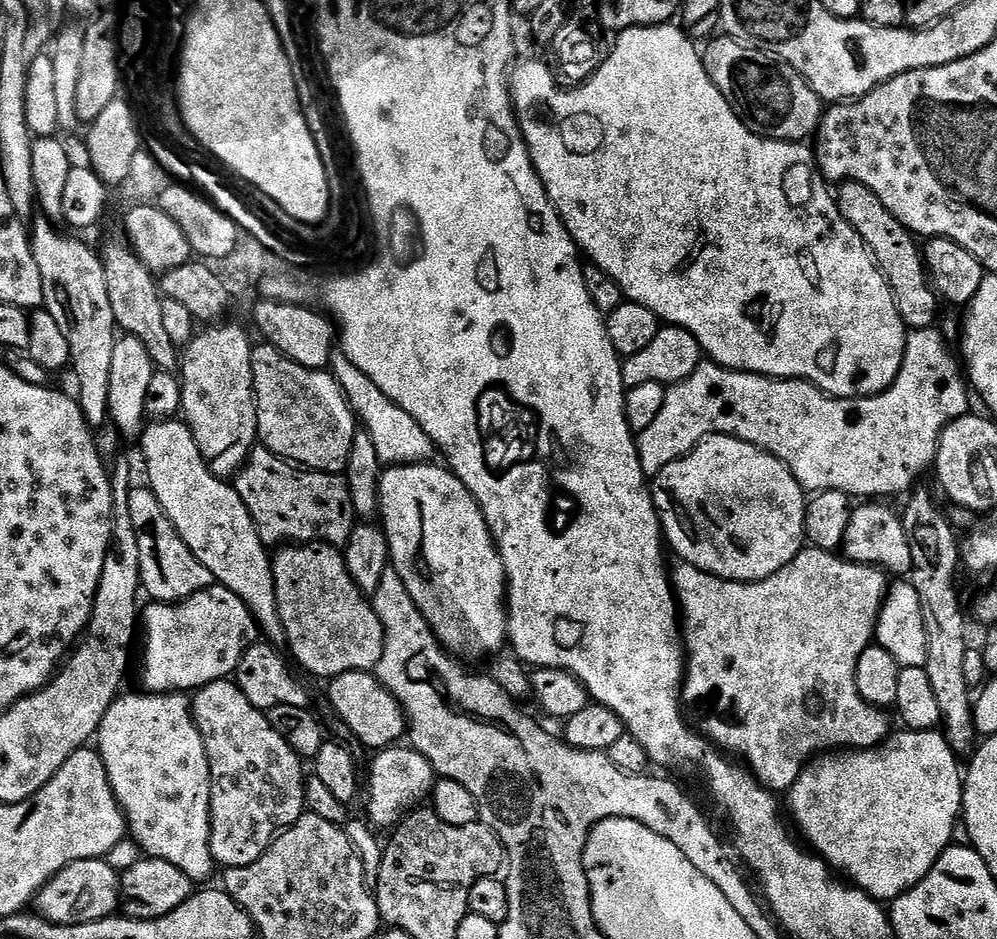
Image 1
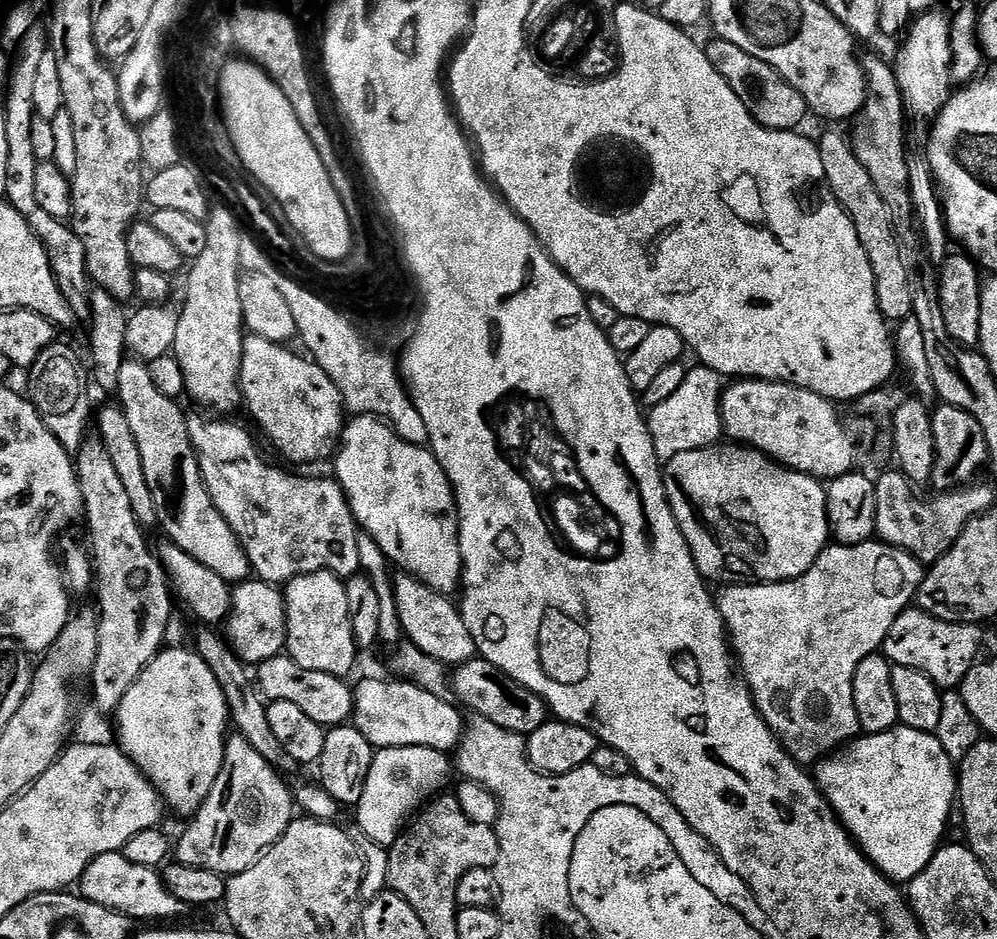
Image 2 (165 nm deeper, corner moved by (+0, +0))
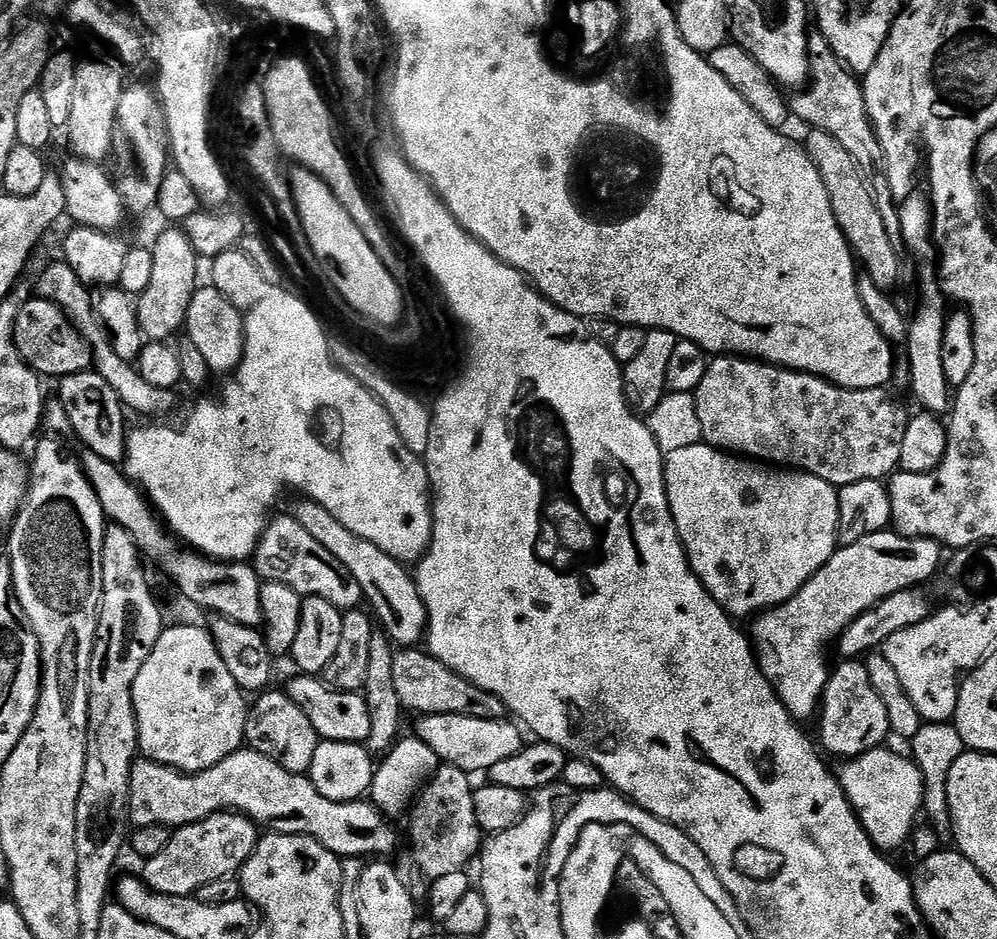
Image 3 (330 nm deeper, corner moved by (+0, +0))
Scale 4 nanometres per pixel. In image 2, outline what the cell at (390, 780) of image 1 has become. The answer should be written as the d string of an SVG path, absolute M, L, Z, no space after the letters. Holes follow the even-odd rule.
M383 748L374 755L362 798L355 807L357 831L382 849L392 847L409 820L444 789L453 775L451 759L427 748Z

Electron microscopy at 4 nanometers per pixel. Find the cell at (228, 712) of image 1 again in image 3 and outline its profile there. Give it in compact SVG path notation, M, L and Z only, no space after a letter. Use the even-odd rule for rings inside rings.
M219 812L197 824L175 829L166 850L143 861L142 879L153 892L166 896L192 896L210 882L235 877L256 848L256 828L257 825L243 814Z

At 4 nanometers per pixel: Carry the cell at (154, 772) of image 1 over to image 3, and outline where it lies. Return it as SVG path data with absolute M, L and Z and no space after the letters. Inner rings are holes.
M165 627L132 687L139 751L185 774L210 770L245 743L248 708L244 699L245 693L226 670L207 627Z

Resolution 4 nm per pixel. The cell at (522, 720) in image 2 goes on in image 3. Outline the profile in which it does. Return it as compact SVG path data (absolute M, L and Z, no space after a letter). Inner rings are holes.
M400 650L393 658L394 690L398 692L401 706L420 716L434 714L462 714L483 720L505 719L506 709L503 702L494 694L474 686L442 662L438 662L427 651Z

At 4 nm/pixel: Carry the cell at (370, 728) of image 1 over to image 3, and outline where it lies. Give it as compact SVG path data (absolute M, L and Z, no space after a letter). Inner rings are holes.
M434 714L420 716L417 721L414 736L434 750L440 762L453 764L469 774L487 773L488 769L498 766L498 762L518 754L526 744L525 733L515 723L508 724L507 719L483 720L462 714Z

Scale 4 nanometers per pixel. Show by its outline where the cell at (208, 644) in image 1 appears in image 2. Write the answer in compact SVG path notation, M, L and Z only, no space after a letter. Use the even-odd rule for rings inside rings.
M249 578L235 585L232 611L226 621L226 640L245 665L259 666L285 651L288 638L288 619L284 609L284 593L279 587Z

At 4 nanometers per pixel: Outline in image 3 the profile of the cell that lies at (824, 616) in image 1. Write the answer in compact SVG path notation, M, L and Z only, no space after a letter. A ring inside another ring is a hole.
M895 530L875 532L853 544L837 547L834 555L784 604L769 608L751 621L750 640L754 645L756 660L764 677L772 683L772 689L786 706L793 720L805 722L817 715L824 688L828 684L830 663L824 657L828 643L835 641L853 624L862 613L870 610L878 602L890 598L890 594L905 592L907 588L924 586L928 579L941 570L941 545L935 540L912 540L908 536L900 536Z

